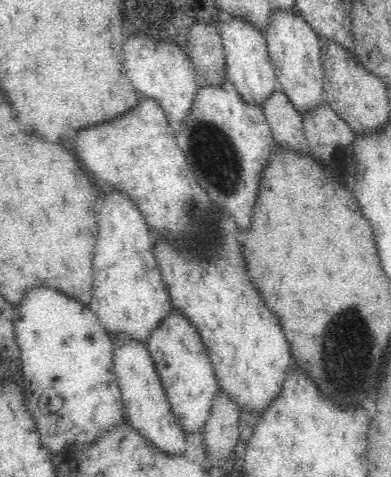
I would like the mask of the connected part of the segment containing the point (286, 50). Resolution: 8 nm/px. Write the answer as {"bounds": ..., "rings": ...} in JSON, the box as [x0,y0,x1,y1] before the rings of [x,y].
{"bounds":[267,12,325,116],"rings":[[[297,12],[276,13],[268,20],[267,49],[273,64],[278,87],[300,116],[325,102],[321,41]]]}

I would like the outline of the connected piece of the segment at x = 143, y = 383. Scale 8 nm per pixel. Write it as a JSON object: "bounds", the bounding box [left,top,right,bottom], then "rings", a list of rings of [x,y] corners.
{"bounds":[114,338,187,456],"rings":[[[129,338],[114,342],[114,368],[124,403],[125,416],[130,422],[130,427],[164,455],[183,456],[186,453],[187,436],[172,414],[170,403],[154,368],[147,345]]]}

